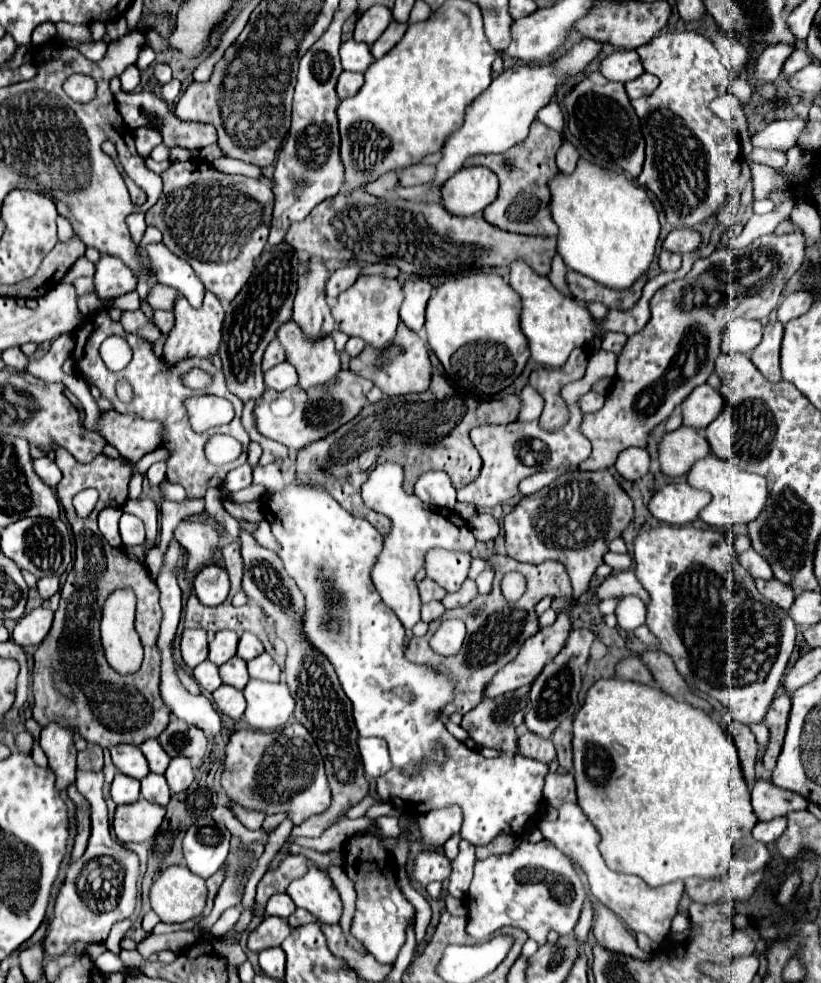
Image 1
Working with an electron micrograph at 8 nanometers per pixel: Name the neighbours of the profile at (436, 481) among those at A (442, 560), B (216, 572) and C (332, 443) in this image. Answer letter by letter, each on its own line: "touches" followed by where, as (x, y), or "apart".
A: apart
B: apart
C: touches (436, 469)

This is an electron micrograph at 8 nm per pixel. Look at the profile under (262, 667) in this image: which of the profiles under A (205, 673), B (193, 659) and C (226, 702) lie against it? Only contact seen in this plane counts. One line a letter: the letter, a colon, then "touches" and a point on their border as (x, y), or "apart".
A: apart
B: apart
C: apart

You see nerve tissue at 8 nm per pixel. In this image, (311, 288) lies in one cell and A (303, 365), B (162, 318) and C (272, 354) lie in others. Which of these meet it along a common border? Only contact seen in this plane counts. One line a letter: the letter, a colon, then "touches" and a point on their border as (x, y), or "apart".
A: touches (304, 333)
B: apart
C: apart

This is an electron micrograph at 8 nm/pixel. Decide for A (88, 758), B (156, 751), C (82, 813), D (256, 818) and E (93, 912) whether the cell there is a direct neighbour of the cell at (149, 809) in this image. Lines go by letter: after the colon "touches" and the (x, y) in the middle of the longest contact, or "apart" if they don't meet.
A: apart
B: apart
C: apart
D: apart
E: touches (115, 837)

